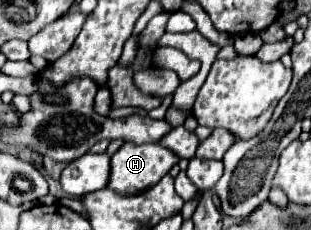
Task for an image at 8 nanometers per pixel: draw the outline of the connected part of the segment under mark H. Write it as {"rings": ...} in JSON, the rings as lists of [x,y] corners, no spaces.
{"rings":[[[123,144],[111,158],[111,180],[107,188],[117,190],[119,194],[139,194],[151,186],[155,186],[175,164],[179,164],[179,156],[161,144]]]}

